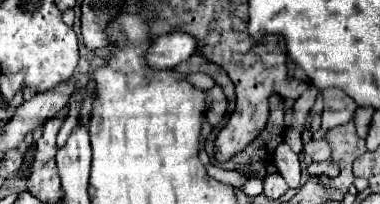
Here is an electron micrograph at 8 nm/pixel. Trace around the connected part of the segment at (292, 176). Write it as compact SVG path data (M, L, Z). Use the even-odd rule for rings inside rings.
M281 142L281 144L275 148L273 164L275 164L277 170L283 174L283 178L287 180L287 184L289 184L291 188L299 188L299 176L301 176L299 158L297 158L297 154L289 148L287 142Z

